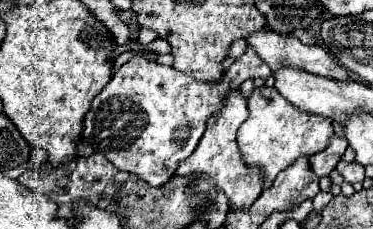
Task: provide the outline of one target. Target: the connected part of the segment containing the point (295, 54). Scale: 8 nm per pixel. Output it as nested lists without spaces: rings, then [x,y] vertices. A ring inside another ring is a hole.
[[[261,29],[261,31],[257,31],[255,35],[251,35],[251,37],[247,39],[247,43],[255,47],[255,53],[257,53],[273,71],[279,69],[279,67],[283,67],[283,65],[287,65],[287,67],[299,67],[299,69],[303,69],[303,71],[307,71],[307,73],[321,75],[321,77],[335,79],[335,81],[355,81],[355,79],[351,77],[351,73],[349,73],[347,69],[343,69],[343,67],[333,59],[333,55],[331,55],[329,51],[325,51],[325,49],[319,47],[319,45],[311,45],[311,47],[309,47],[309,45],[303,45],[299,39],[295,39],[295,37],[291,37],[291,35],[279,35],[279,33],[275,33],[275,31],[265,31],[265,29]]]

